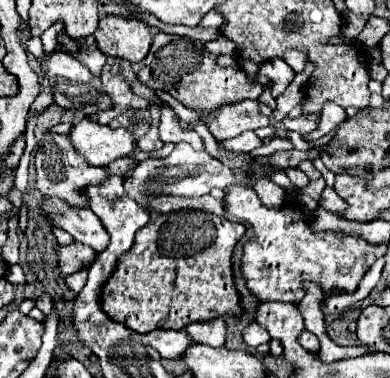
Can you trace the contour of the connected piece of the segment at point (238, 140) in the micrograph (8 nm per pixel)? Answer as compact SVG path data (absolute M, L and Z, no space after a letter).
M246 131L244 135L238 135L238 137L234 137L234 139L226 139L226 141L222 141L222 143L224 143L226 149L230 149L230 151L234 151L234 153L242 153L242 151L244 151L244 153L250 153L252 149L262 147L262 139L258 139L254 131Z

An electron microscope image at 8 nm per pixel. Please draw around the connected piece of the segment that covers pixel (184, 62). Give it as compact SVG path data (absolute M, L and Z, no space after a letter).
M162 31L154 35L154 43L140 65L142 65L138 71L140 83L144 83L146 87L154 91L162 91L164 87L184 107L204 115L212 115L218 109L226 105L234 105L244 99L258 99L262 93L262 85L256 81L248 81L242 67L236 67L236 65L226 69L218 67L216 61L206 51L204 43L188 39L188 37L168 35Z

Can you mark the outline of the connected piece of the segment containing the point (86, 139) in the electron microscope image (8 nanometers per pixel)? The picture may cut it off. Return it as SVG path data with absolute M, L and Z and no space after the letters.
M84 119L70 129L70 141L76 153L82 155L90 165L108 165L134 151L132 133L126 129L100 127L96 121Z

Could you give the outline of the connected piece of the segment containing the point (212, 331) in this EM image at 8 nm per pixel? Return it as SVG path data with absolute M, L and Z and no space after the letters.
M212 319L208 323L190 323L186 331L190 339L196 343L210 347L224 347L224 337L226 337L224 319Z

